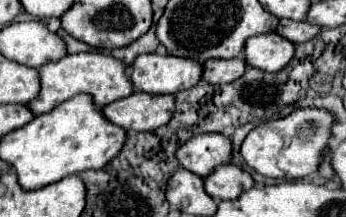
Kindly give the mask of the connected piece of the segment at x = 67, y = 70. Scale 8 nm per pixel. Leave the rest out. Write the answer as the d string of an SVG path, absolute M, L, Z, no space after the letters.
M82 52L64 56L56 62L48 62L38 68L40 74L40 92L36 98L28 102L28 108L34 114L44 114L46 110L52 110L58 106L58 102L70 100L76 94L90 94L96 108L102 108L110 102L116 102L120 98L130 96L134 90L130 90L130 82L126 82L126 70L124 64L112 56L104 56L98 52Z

